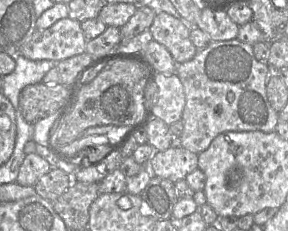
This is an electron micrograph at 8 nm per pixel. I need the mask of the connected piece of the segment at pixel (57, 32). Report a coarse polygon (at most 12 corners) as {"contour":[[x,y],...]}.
{"contour":[[69,17],[35,30],[19,48],[29,60],[86,52],[81,23]]}

